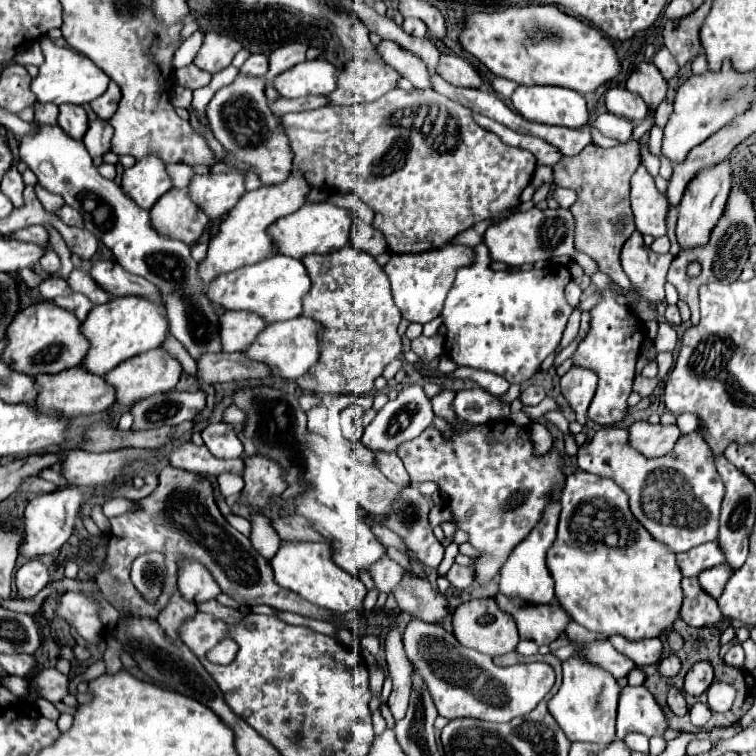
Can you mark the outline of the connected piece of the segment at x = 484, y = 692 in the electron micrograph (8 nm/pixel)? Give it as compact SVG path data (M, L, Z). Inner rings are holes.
M411 619L405 627L403 633L403 645L407 659L415 667L415 671L423 677L425 685L429 687L429 693L433 695L433 703L439 711L441 717L447 719L457 719L457 717L475 717L475 719L485 719L485 721L495 721L495 723L505 723L515 717L527 715L537 707L537 703L551 691L555 683L555 673L549 663L521 663L521 665L511 665L511 667L497 667L489 655L477 653L475 649L463 647L457 637L449 631L445 631L441 625L425 623L419 619Z

